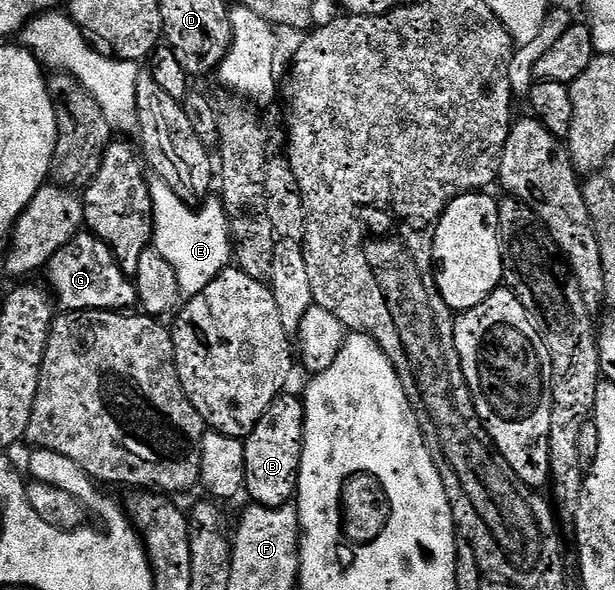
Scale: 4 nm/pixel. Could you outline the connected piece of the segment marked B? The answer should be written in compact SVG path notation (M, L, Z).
M281 394L262 414L258 426L244 437L244 492L253 504L283 508L293 503L304 449L304 401L299 395Z

